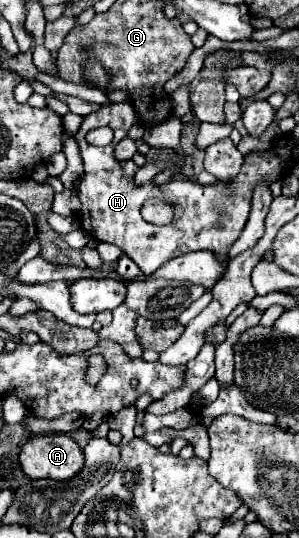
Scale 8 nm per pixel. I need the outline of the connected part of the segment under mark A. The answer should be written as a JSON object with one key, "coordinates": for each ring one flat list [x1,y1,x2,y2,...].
{"coordinates":[[66,433,36,435,22,445,20,465,30,479,70,481,84,469,84,453]]}

